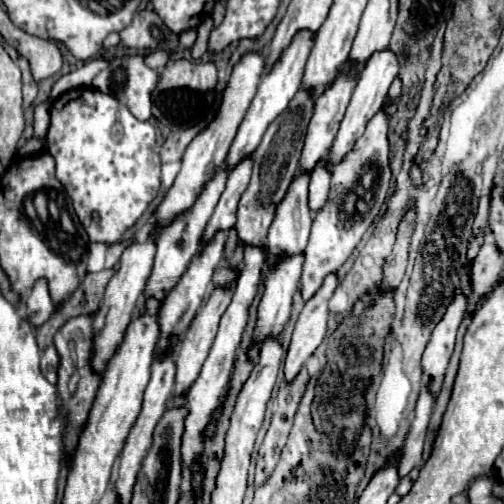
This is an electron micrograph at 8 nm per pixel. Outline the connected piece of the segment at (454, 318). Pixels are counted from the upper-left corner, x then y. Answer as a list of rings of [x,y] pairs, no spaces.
[[[456,287],[454,299],[450,301],[440,323],[434,327],[430,343],[422,357],[422,369],[426,375],[432,377],[432,381],[430,381],[432,393],[440,391],[450,355],[454,351],[456,331],[458,331],[458,325],[462,323],[462,319],[466,317],[466,311],[468,311],[468,295],[462,291],[462,287]]]

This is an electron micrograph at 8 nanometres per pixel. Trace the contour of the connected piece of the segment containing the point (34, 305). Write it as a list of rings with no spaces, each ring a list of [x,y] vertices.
[[[44,279],[36,281],[30,297],[26,299],[26,319],[30,325],[34,327],[40,327],[44,321],[50,319],[50,315],[54,313],[54,303],[50,299],[50,293],[48,293],[48,285]]]

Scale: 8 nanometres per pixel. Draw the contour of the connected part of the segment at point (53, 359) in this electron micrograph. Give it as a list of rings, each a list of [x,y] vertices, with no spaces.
[[[50,345],[44,353],[42,353],[42,359],[40,359],[40,371],[44,373],[44,377],[54,385],[56,379],[58,379],[58,353],[56,353],[56,347]]]

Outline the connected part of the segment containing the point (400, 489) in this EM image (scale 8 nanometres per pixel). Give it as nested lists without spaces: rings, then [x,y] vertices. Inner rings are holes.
[[[412,469],[408,477],[402,477],[402,479],[400,479],[400,483],[398,483],[398,487],[396,487],[396,493],[398,493],[398,495],[406,495],[406,493],[410,491],[412,483],[416,481],[416,477],[418,477],[418,469]]]

